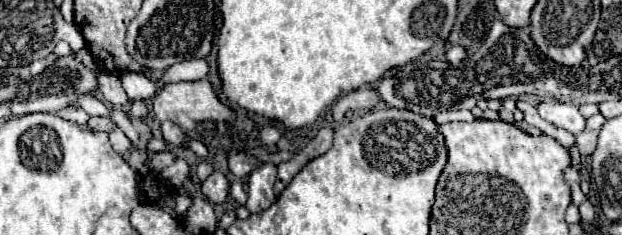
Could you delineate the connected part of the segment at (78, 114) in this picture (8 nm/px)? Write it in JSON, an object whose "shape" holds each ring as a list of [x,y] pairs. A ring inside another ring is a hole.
{"shape":[[[68,106],[68,108],[62,108],[62,110],[58,110],[56,112],[60,118],[68,118],[68,122],[76,122],[76,124],[86,124],[88,122],[88,114],[82,110],[82,108],[78,108],[78,106]]]}

